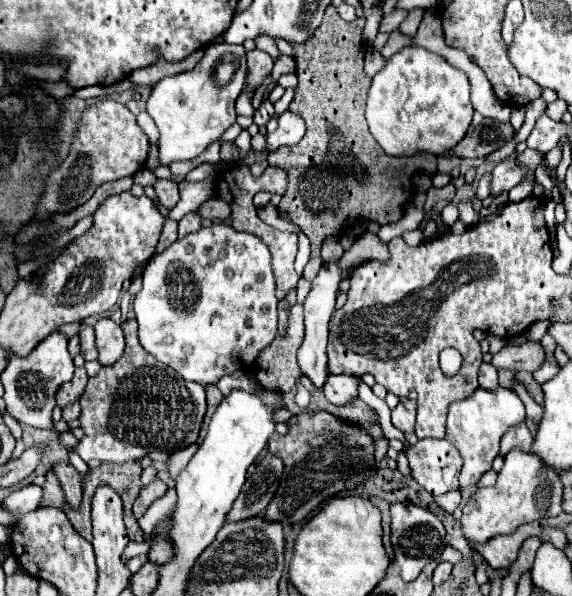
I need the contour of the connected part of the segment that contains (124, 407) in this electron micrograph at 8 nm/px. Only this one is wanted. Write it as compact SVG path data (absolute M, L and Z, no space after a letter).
M129 318L123 324L125 332L125 352L123 356L111 364L99 370L93 378L89 378L89 384L79 398L81 402L81 428L85 436L79 440L79 444L73 448L75 454L79 454L85 462L89 460L101 460L101 462L129 462L129 460L139 460L147 456L153 450L159 452L175 452L181 448L187 448L189 444L197 442L199 428L205 416L205 388L197 382L187 382L183 380L173 368L159 364L149 352L143 350L137 338L137 320Z

